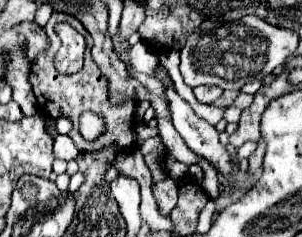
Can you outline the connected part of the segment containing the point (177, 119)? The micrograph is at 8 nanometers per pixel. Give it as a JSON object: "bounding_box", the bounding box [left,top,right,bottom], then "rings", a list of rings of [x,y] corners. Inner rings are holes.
{"bounding_box":[154,65,236,179],"rings":[[[158,65],[154,77],[156,77],[156,79],[162,83],[162,87],[164,87],[164,93],[166,93],[166,99],[168,99],[170,117],[172,117],[172,125],[174,125],[176,131],[182,135],[182,139],[186,141],[186,145],[188,145],[196,155],[204,157],[204,159],[218,171],[218,175],[222,175],[222,177],[226,177],[226,179],[232,179],[232,173],[234,173],[236,165],[232,163],[232,159],[230,159],[226,147],[220,143],[218,131],[214,129],[214,125],[210,125],[210,123],[206,123],[204,119],[200,119],[200,117],[192,111],[192,107],[174,91],[174,85],[172,85],[172,81],[170,81],[170,77],[168,77],[168,71],[166,71],[162,65]]]}

